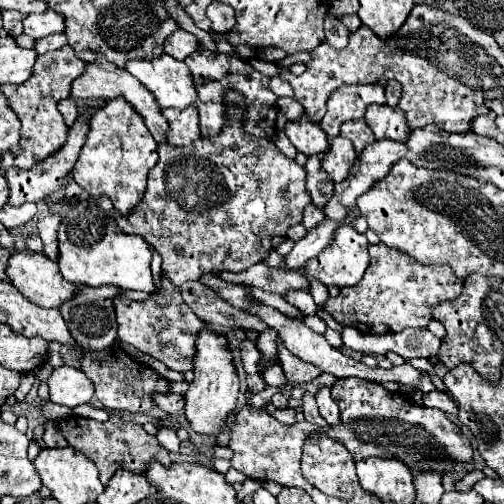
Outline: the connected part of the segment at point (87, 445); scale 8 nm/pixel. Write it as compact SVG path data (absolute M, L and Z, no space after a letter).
M111 414L107 422L95 422L89 418L79 418L79 416L69 416L57 422L57 428L65 436L71 448L83 452L99 470L99 478L103 486L111 480L117 468L125 468L137 474L145 474L147 466L151 460L161 462L163 466L171 466L171 456L169 452L157 442L155 436L147 434L141 424L135 422L121 422L119 414Z

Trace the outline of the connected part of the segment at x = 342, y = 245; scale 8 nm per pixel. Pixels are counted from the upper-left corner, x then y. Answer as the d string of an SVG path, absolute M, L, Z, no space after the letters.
M341 226L339 232L335 232L333 244L329 248L325 248L317 258L309 260L303 268L295 268L295 272L305 276L305 278L317 278L325 286L339 286L339 288L353 286L363 278L363 274L365 274L365 270L369 266L367 246L369 246L369 242L367 242L367 238L363 234L355 232L351 226Z

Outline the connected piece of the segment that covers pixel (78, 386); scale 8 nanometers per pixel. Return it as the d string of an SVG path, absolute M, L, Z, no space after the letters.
M63 364L55 368L49 376L49 400L75 408L87 404L95 394L95 384L85 376L85 372Z

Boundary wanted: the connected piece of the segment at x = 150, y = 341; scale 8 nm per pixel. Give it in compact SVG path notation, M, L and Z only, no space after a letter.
M167 278L161 282L161 290L157 296L135 302L127 296L115 298L115 312L117 312L117 324L119 324L119 340L135 346L143 354L149 354L163 362L167 368L177 372L189 372L193 370L193 358L197 352L197 336L205 328L203 320L199 320L191 308L181 298L181 292L177 286L173 286Z

